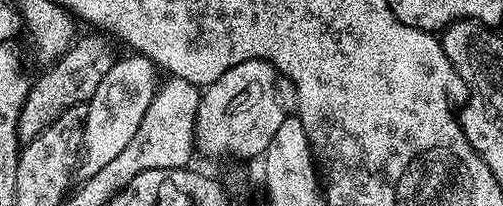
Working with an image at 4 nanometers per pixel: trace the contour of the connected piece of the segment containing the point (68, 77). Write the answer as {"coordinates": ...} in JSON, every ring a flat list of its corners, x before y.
{"coordinates":[[91,34,95,36,80,35,78,39,72,43,66,52,62,53,54,61,55,64,48,72,43,72,39,77,34,77,31,89,27,91,25,102,21,106,21,114,17,122,17,130,19,131,20,141,26,142,37,138,37,134,41,134,48,126,54,122,58,116,66,110,78,104,87,104,93,98,93,94,97,91,97,86,101,84,101,80,105,78,113,63,113,55,111,56,111,48,107,45,108,37,103,34]]}

